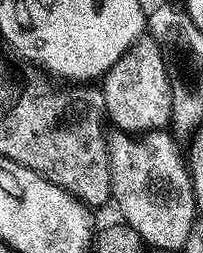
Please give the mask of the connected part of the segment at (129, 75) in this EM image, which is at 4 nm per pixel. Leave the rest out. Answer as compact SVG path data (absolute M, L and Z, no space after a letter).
M152 36L141 37L102 80L104 102L113 124L120 129L118 131L129 136L148 136L152 131L163 131L173 121L173 83L165 48Z

